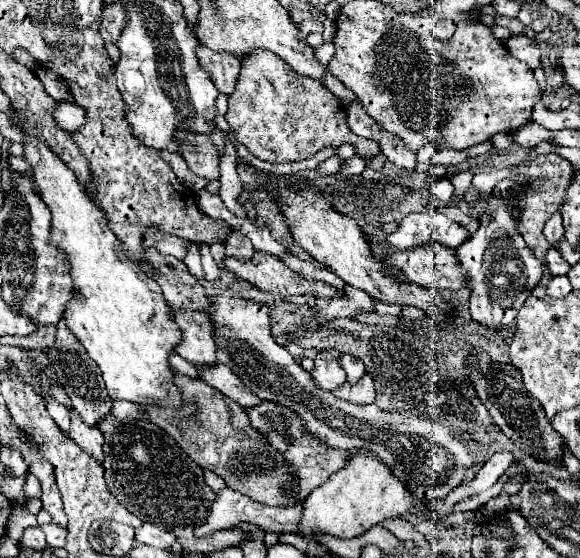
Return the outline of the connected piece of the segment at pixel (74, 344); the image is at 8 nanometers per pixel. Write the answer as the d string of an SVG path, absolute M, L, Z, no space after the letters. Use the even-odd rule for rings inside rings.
M60 318L58 326L56 326L56 342L48 348L48 358L52 362L52 370L58 378L58 382L62 384L62 388L66 390L66 394L72 400L74 410L80 414L80 418L92 426L98 428L98 424L110 416L112 410L112 400L104 388L104 380L100 376L100 368L96 362L92 362L92 358L84 352L84 346L76 340L76 336L72 336L72 332L68 330L68 326L64 324L64 318Z

